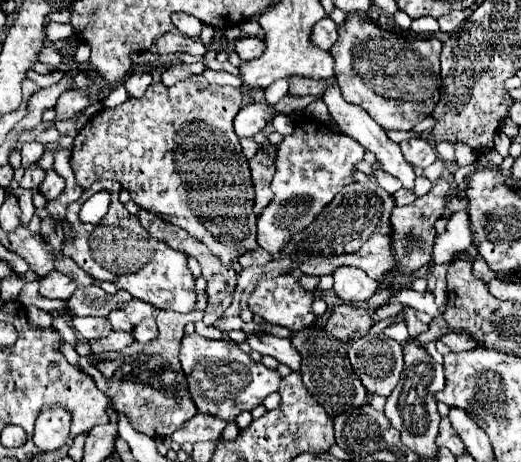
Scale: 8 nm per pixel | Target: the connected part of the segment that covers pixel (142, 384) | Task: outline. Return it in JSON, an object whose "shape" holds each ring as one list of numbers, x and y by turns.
{"shape":[[159,310,155,318,159,328,157,340,151,340,149,344,133,342,127,350,115,354,81,356,77,366,95,380,97,388,109,396,109,400,115,404,115,410,125,414,137,432,151,438,171,436,185,420,189,420,189,416,197,414,177,354,181,348,181,338,185,334,185,324,197,322,201,318,201,310,195,310,191,314]]}

